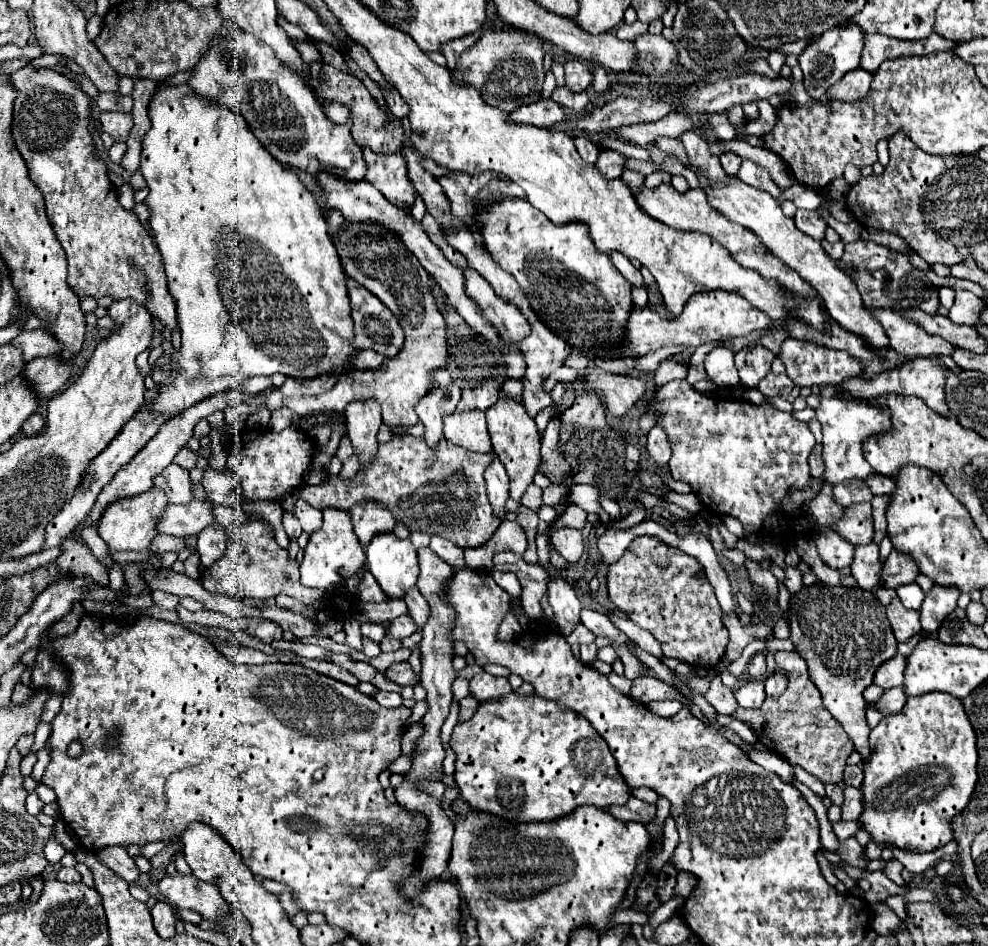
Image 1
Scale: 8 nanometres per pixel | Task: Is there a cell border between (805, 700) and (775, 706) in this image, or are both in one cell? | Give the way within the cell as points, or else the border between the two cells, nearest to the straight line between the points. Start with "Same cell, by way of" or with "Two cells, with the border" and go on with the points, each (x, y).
Same cell, by way of (799, 714), (778, 714)

